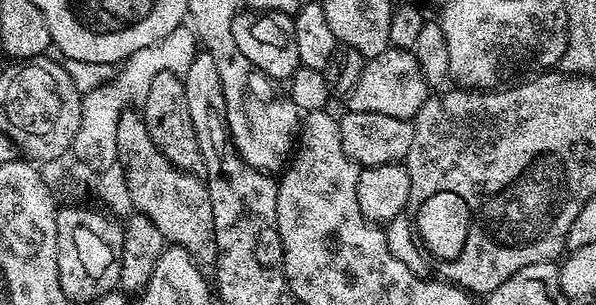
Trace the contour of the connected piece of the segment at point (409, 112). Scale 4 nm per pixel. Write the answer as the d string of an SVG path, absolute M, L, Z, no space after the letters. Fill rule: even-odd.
M384 49L377 57L370 57L363 67L363 75L359 83L349 93L347 109L351 113L378 113L379 115L395 115L395 119L404 121L416 117L419 107L431 96L431 86L423 79L423 71L417 62L416 53L407 49Z

